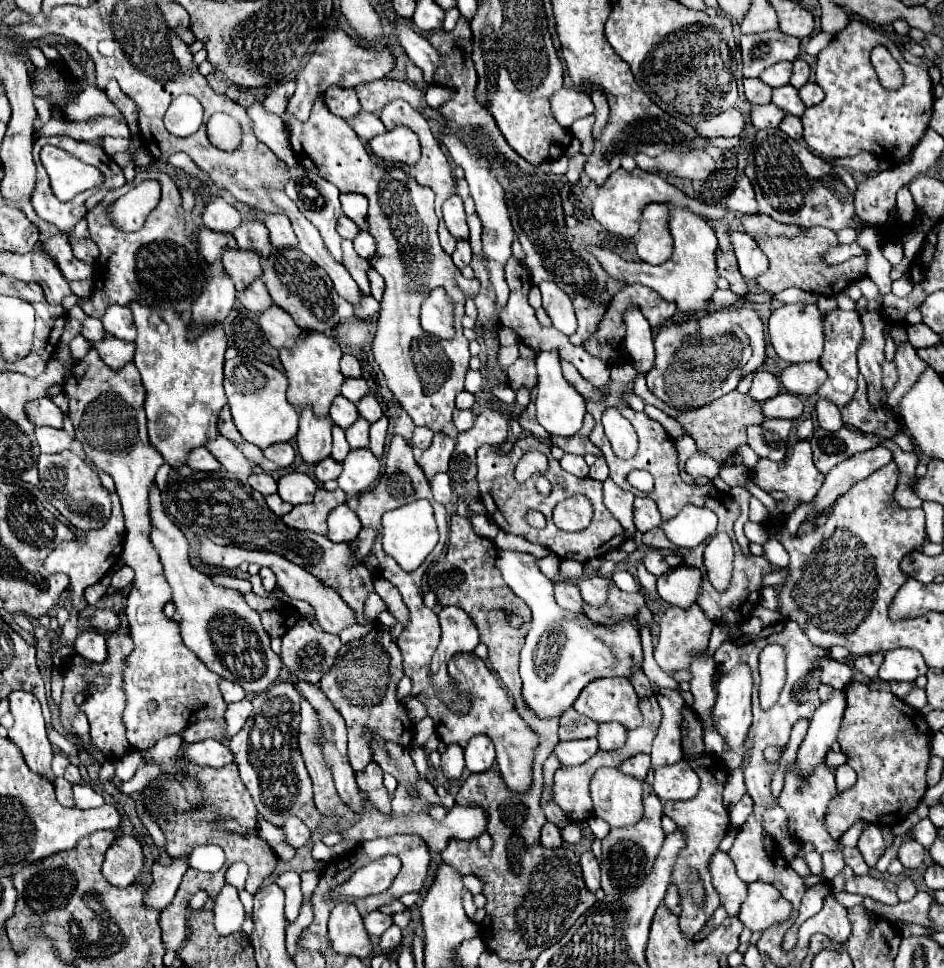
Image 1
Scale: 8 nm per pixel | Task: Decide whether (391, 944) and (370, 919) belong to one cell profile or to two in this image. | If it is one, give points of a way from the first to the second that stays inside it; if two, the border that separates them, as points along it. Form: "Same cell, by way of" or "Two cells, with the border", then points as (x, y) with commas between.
Two cells, with the border (376, 941), (380, 939), (380, 937), (389, 929), (389, 926), (391, 926), (391, 924), (394, 924)

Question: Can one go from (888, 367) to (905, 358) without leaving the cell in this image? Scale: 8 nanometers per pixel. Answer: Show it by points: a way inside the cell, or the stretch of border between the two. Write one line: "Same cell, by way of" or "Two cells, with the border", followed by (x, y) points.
Two cells, with the border (885, 394), (888, 394), (889, 392), (891, 392), (891, 390), (893, 390), (893, 388), (895, 388), (897, 380), (899, 379), (898, 368), (894, 362)

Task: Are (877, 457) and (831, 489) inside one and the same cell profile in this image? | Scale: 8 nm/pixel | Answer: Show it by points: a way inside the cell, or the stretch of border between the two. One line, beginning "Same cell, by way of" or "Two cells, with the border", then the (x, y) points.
Same cell, by way of (854, 470)

